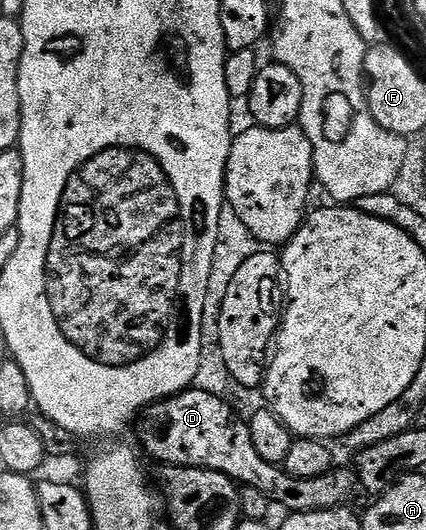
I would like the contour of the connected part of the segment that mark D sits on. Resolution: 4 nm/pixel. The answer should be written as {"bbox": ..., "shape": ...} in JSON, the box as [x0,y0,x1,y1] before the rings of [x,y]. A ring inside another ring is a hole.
{"bbox":[136,388,359,514],"shape":[[[190,388],[184,390],[182,394],[174,394],[171,398],[164,398],[162,402],[155,402],[151,406],[145,407],[136,419],[137,442],[136,445],[142,451],[146,450],[155,461],[161,462],[165,466],[190,466],[191,468],[203,468],[204,470],[214,470],[223,472],[227,477],[242,487],[250,486],[253,490],[258,490],[265,499],[274,507],[282,506],[285,512],[294,514],[306,514],[307,512],[319,512],[320,510],[336,510],[344,507],[345,502],[356,491],[359,486],[359,478],[352,469],[340,470],[334,468],[323,472],[323,476],[291,476],[278,463],[263,460],[259,456],[259,451],[255,449],[255,444],[251,440],[251,428],[248,421],[233,411],[233,406],[229,402],[224,402],[217,394],[212,394],[209,390],[197,390]]]}

